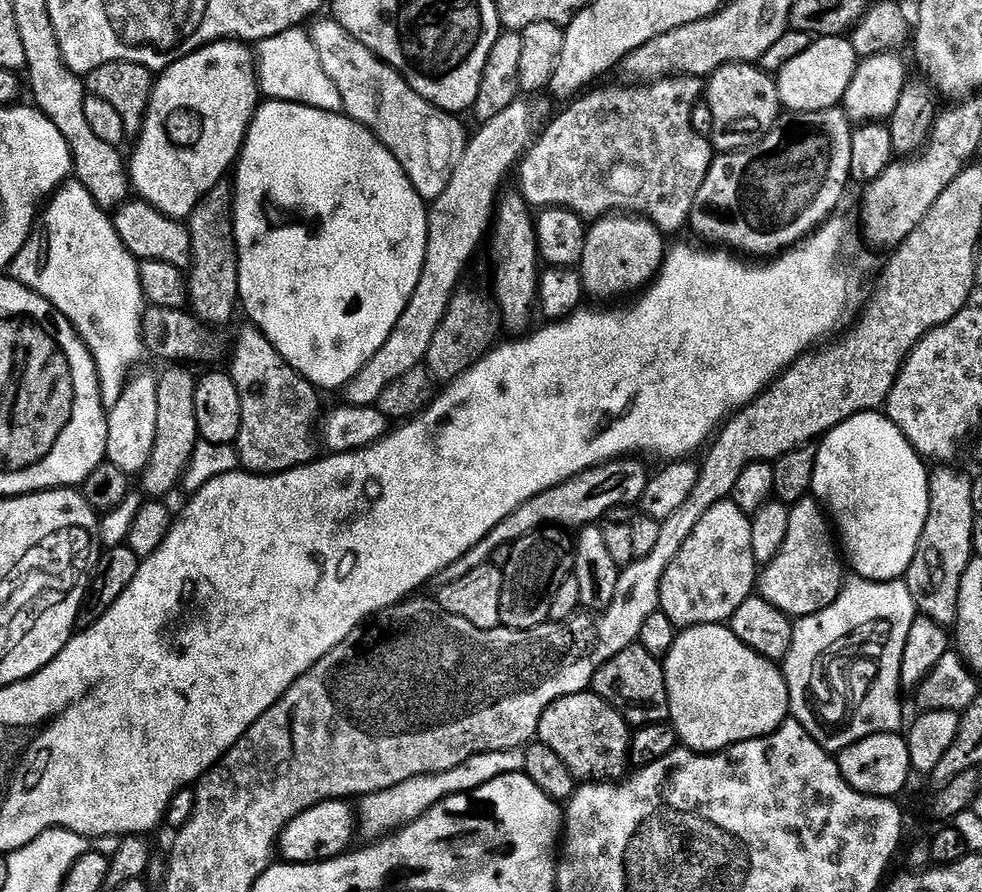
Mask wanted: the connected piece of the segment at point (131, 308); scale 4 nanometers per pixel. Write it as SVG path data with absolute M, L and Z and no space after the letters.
M72 178L60 185L47 201L39 221L38 230L33 231L22 250L13 258L10 265L11 279L22 286L34 290L46 298L56 309L76 327L76 332L84 340L96 360L96 369L100 375L100 393L105 405L116 403L114 393L122 394L129 379L128 352L145 351L144 314L146 301L140 281L140 264L123 244L116 233L113 217L96 203L95 198L82 186L79 180Z

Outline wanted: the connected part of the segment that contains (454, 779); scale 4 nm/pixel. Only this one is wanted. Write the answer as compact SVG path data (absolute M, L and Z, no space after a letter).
M511 748L501 752L483 752L466 762L462 766L454 766L454 770L446 770L442 774L433 776L419 776L410 778L393 788L387 788L381 792L374 792L371 796L363 797L362 804L368 812L412 812L411 814L423 814L430 811L440 800L447 796L454 796L457 792L473 792L478 786L490 782L499 776L505 776L511 772L524 771L523 751Z

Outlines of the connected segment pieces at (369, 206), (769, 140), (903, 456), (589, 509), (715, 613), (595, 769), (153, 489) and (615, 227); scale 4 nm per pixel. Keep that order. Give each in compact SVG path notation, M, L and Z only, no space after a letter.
M268 100L257 107L248 133L244 135L244 145L234 165L234 215L236 218L236 253L240 259L240 304L248 311L253 325L264 333L264 337L275 346L278 354L294 370L303 374L317 389L343 389L349 384L382 350L382 342L390 338L394 326L398 326L398 318L402 318L402 310L410 302L414 294L414 286L418 286L418 278L422 278L422 266L426 262L426 238L428 237L429 205L414 190L406 170L390 154L390 150L357 120L347 114L327 112L311 108L305 104L291 104L288 100Z
M840 106L817 112L785 111L754 146L725 152L713 159L692 207L690 228L702 239L717 240L720 243L717 245L745 252L740 254L748 258L775 258L801 240L807 240L821 224L828 223L850 185L853 131L854 124Z
M879 411L858 414L831 428L819 441L811 495L830 513L842 541L843 555L859 579L898 580L907 573L928 517L930 472L924 467L925 461L910 446L902 430Z
M636 458L609 460L607 464L599 464L596 468L571 476L566 482L530 498L525 504L520 504L518 510L506 514L506 518L502 518L502 522L498 522L498 526L494 526L494 530L490 530L490 534L486 534L486 538L478 542L478 546L466 550L466 554L462 554L458 562L442 569L438 577L439 583L446 585L458 578L466 578L470 570L478 570L478 566L489 563L498 546L513 545L526 534L539 532L545 526L579 530L603 520L611 508L635 505L642 498L650 479L650 472L638 461Z
M729 499L720 500L714 506L710 506L710 510L706 510L706 514L702 514L698 526L694 526L694 530L690 530L690 538L686 538L686 542L682 542L682 550L678 550L678 554L674 554L674 558L670 562L670 566L666 566L666 574L662 574L662 586L660 587L660 611L664 612L666 618L675 625L677 629L696 627L699 624L724 624L731 621L734 610L738 610L738 606L742 606L742 602L746 602L748 596L753 595L754 589L758 584L758 565L754 558L754 545L750 538L750 530L752 522L749 513L742 511L736 503Z
M591 690L555 700L542 714L536 734L539 743L550 746L550 750L566 762L570 774L577 781L616 782L629 771L632 747L630 725L618 709L611 708Z
M172 366L168 373L158 380L158 428L152 457L144 467L142 492L148 498L168 498L172 491L181 487L184 474L191 462L198 441L198 418L194 410L194 394L196 393L197 377L187 372L187 367Z
M609 214L601 216L588 228L588 237L584 253L578 265L578 271L584 291L589 297L597 296L600 302L608 302L611 296L624 296L627 292L631 294L639 293L648 287L656 278L656 273L660 271L664 264L666 255L666 244L664 248L665 233L660 231L658 225L650 222L647 218L639 214Z

